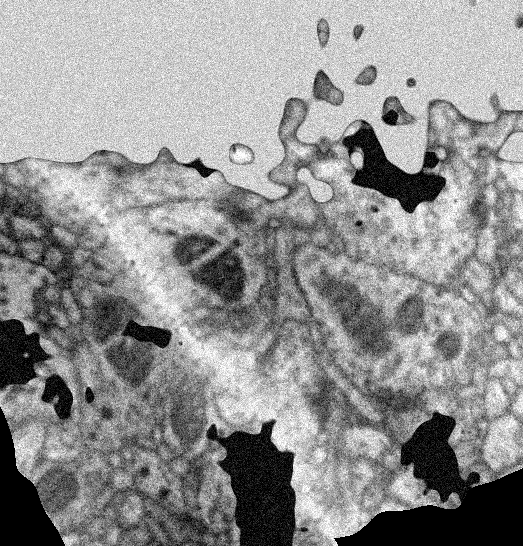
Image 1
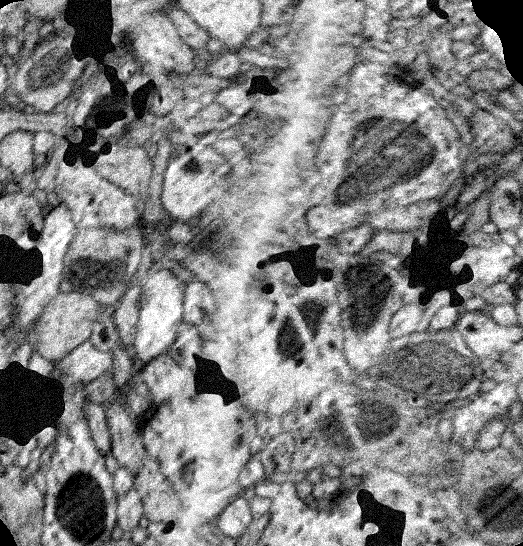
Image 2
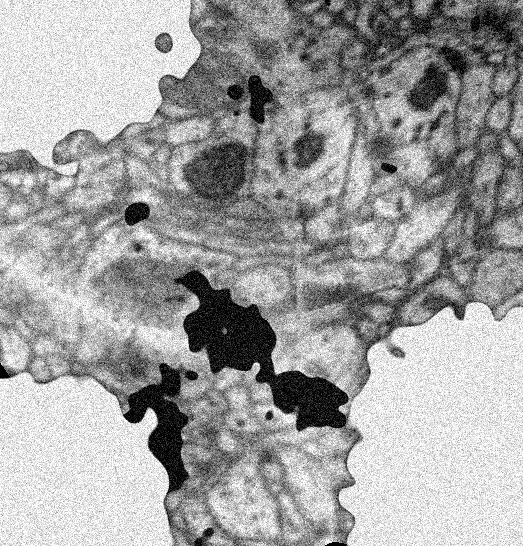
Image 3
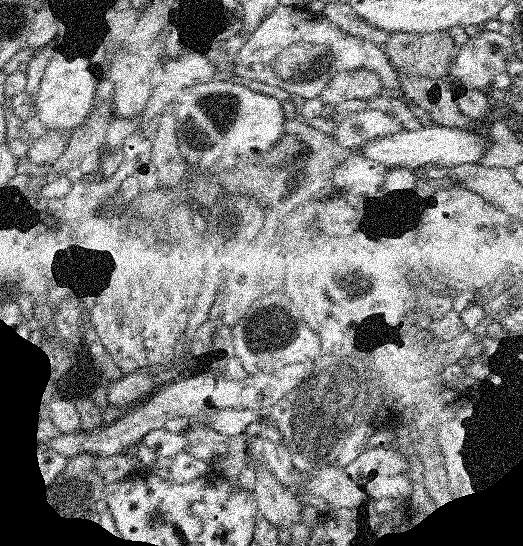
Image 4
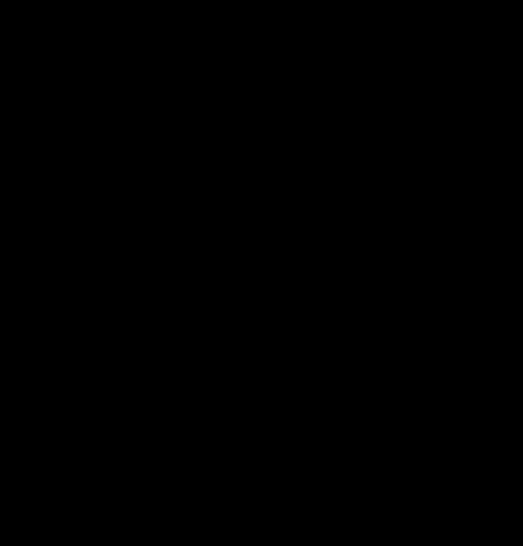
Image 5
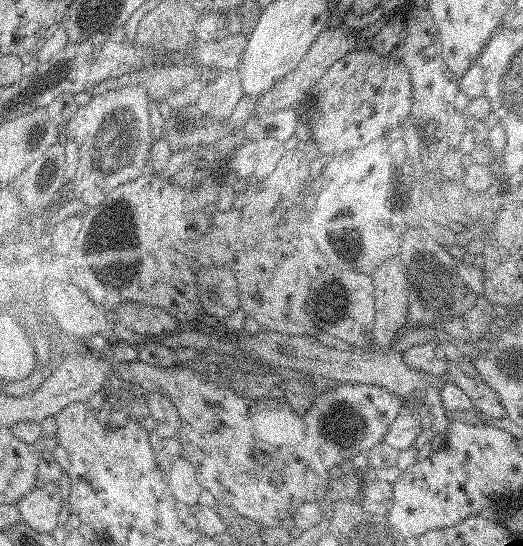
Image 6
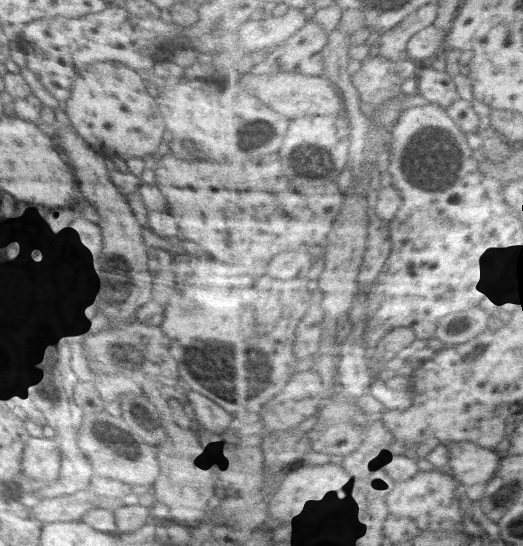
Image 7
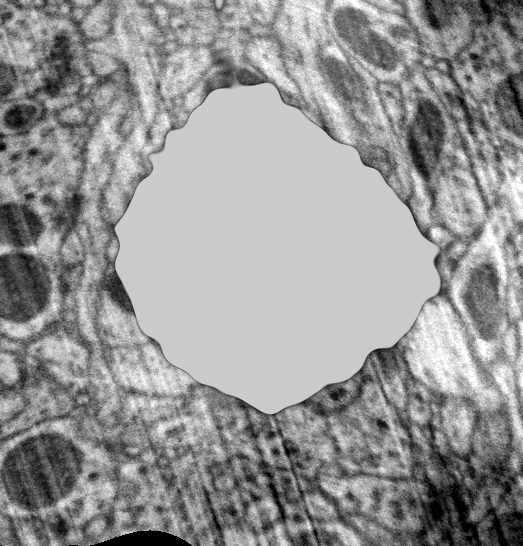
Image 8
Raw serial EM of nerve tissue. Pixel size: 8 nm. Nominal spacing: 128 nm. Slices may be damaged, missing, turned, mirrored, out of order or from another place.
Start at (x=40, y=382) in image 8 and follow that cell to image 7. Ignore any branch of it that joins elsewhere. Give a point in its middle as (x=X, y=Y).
(x=392, y=45)

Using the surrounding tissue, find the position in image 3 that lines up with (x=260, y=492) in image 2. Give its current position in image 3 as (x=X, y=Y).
(x=392, y=28)

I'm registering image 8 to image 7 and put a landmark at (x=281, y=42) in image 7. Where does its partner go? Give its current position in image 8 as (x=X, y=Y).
(x=152, y=421)

